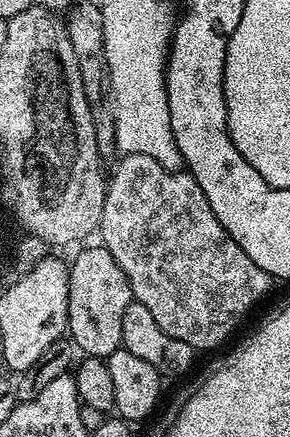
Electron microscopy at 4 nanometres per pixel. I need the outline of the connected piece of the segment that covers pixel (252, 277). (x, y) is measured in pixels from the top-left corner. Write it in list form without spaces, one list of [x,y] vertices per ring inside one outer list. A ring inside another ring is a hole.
[[[128,153],[118,161],[115,174],[112,177],[110,174],[106,182],[103,217],[99,221],[103,248],[111,252],[111,260],[122,269],[132,298],[149,307],[149,315],[157,319],[165,335],[189,343],[196,351],[217,348],[242,323],[243,316],[270,291],[271,274],[257,267],[225,232],[190,173],[174,173],[174,168],[144,153]]]

